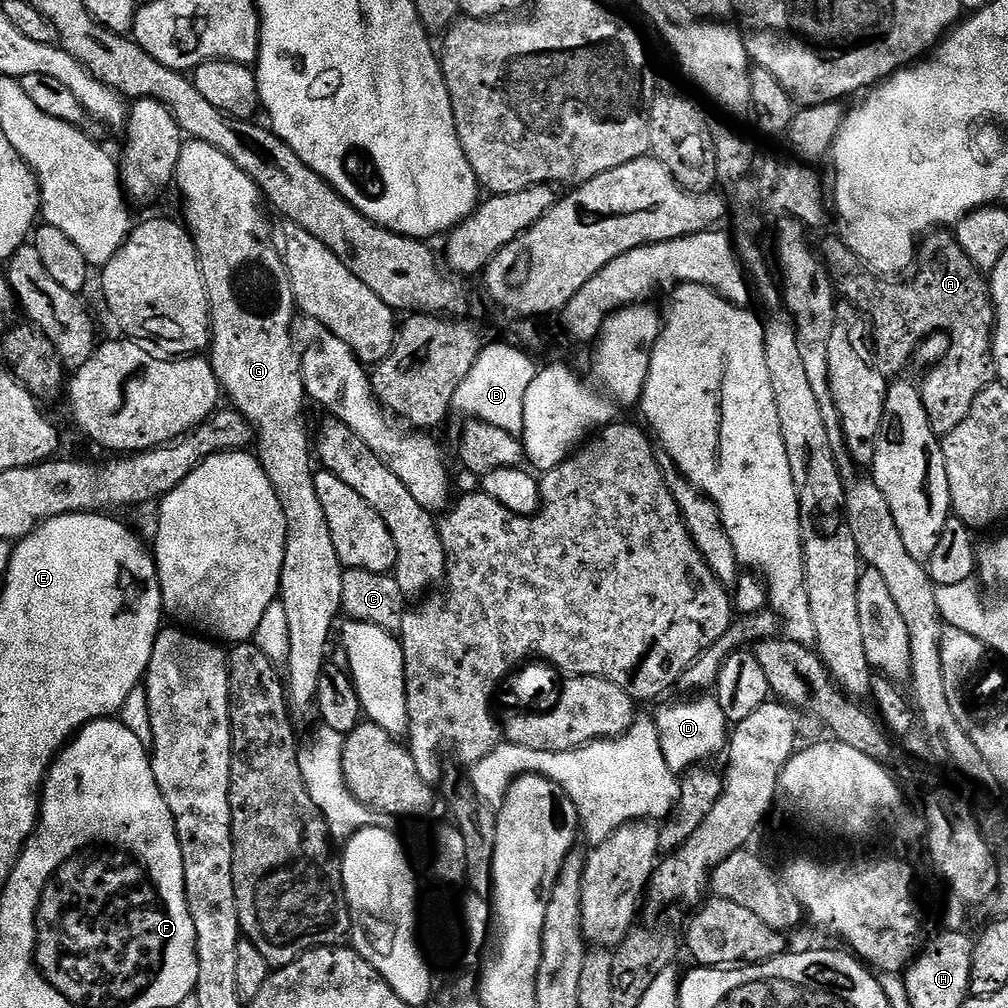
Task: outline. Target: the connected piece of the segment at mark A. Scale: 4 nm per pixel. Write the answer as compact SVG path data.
M936 230L923 237L922 243L918 248L918 267L915 269L915 272L917 272L916 277L912 280L912 284L896 284L900 282L889 282L887 279L881 278L879 275L866 270L865 265L861 264L860 259L854 254L854 250L850 250L850 246L846 246L843 240L839 238L833 238L833 240L825 242L824 252L822 248L822 263L824 267L827 268L829 276L832 278L835 291L839 293L847 303L857 305L862 309L863 315L866 317L870 325L870 340L874 345L876 365L879 366L880 373L884 376L889 378L899 377L901 373L903 373L900 371L907 366L908 360L910 364L910 361L916 355L917 348L919 348L920 344L927 336L932 336L936 332L944 332L945 335L948 336L950 350L948 351L947 361L931 365L931 367L927 369L928 377L925 378L924 384L921 383L919 385L920 397L926 406L926 414L930 418L930 426L934 430L934 434L941 438L948 436L956 426L961 425L966 418L966 414L970 414L970 406L974 406L976 393L979 392L980 389L988 387L989 384L993 383L993 381L997 379L996 369L992 359L992 330L996 322L996 307L992 305L992 290L989 281L986 279L985 273L979 272L979 270L974 266L974 262L970 262L970 258L966 258L962 246L958 246L955 235L948 230Z

